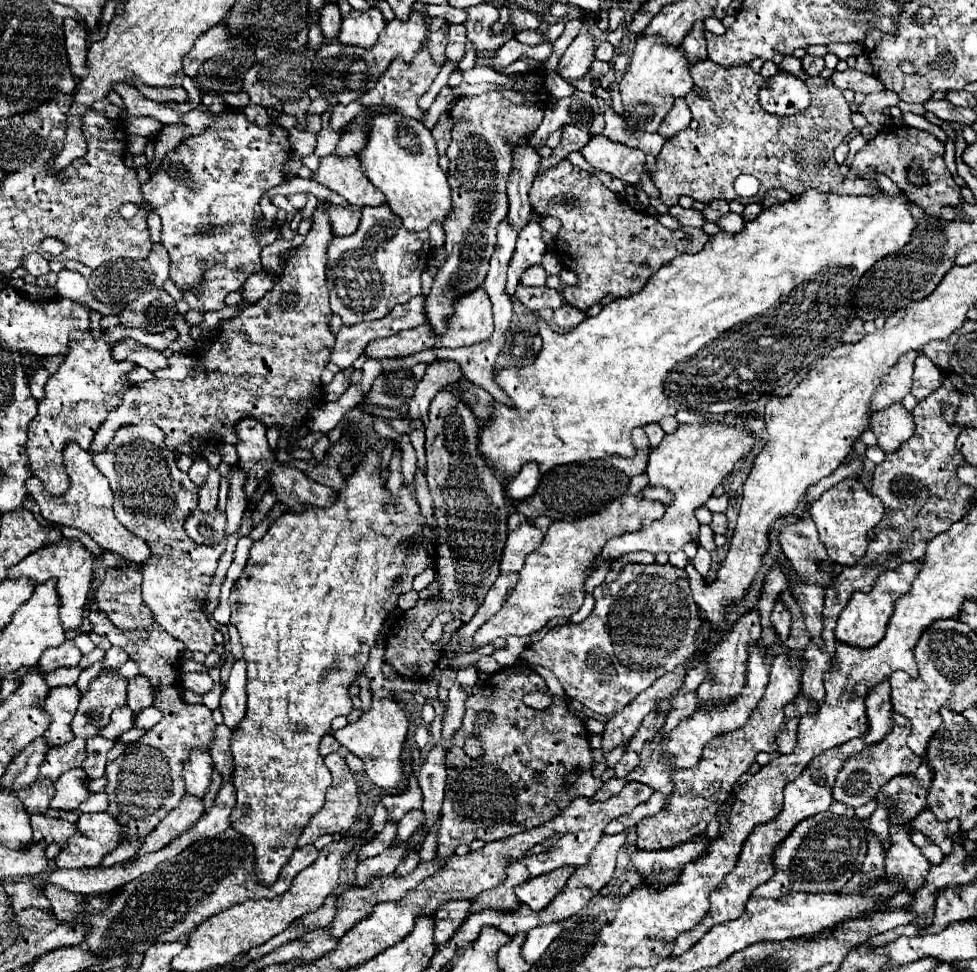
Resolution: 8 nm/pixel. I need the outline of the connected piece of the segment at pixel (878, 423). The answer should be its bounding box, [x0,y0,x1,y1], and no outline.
[871,403,915,455]

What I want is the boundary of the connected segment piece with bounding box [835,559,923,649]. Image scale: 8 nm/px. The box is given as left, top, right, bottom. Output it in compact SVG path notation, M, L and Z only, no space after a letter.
M921 559L911 563L901 563L895 571L881 571L875 587L869 593L853 593L847 607L839 615L839 621L835 627L837 639L853 647L863 647L863 649L877 645L885 635L885 627L893 613L895 599L899 599L899 595L905 595L911 589L911 579L915 579L915 575L919 573L919 567L923 567Z

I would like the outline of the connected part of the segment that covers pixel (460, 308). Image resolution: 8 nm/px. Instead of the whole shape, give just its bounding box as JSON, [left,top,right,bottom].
[441,289,493,347]

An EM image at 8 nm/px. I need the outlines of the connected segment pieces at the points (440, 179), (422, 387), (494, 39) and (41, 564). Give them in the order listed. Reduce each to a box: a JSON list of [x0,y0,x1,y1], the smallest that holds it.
[[359,113,451,231],[409,361,461,421],[465,3,505,53],[7,539,93,631]]

